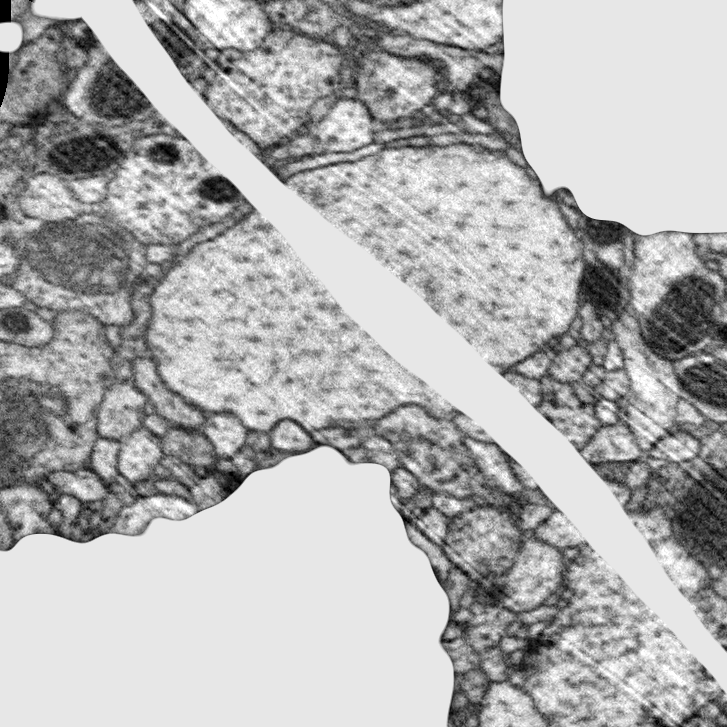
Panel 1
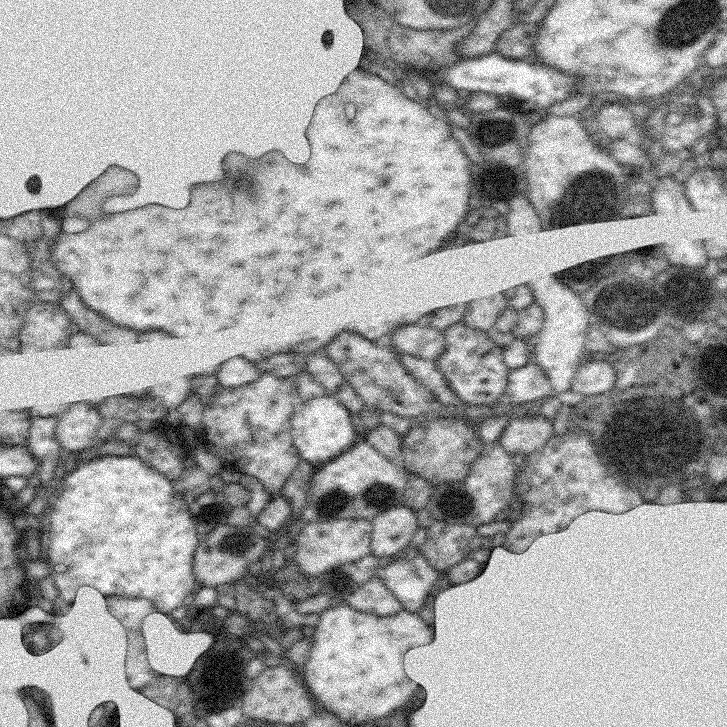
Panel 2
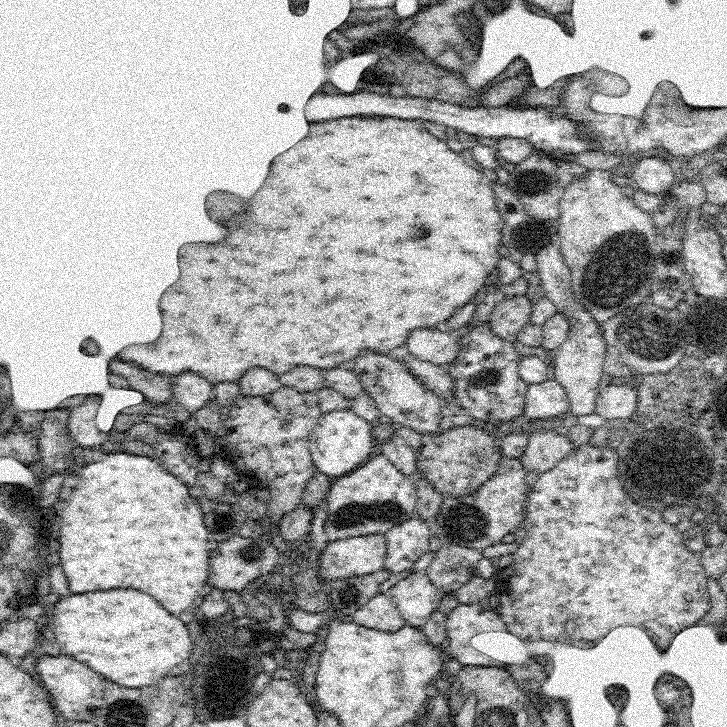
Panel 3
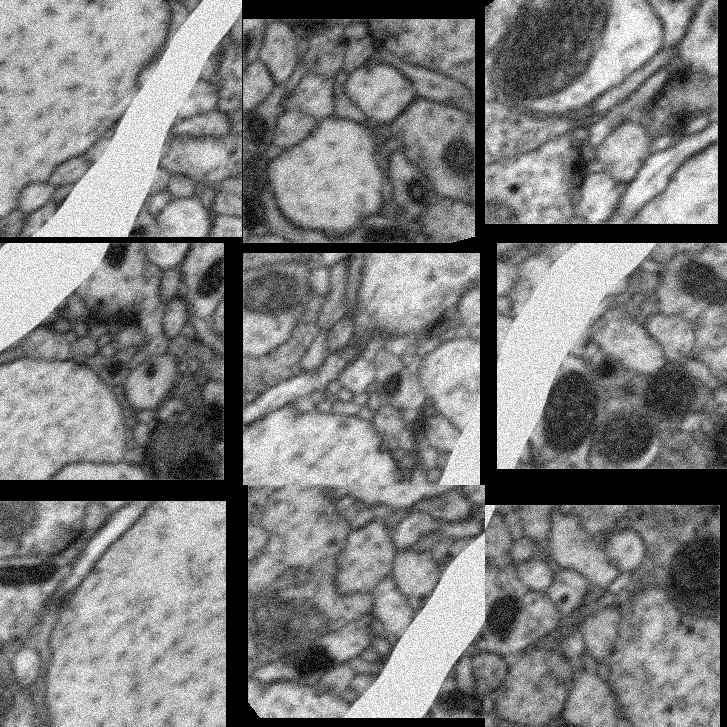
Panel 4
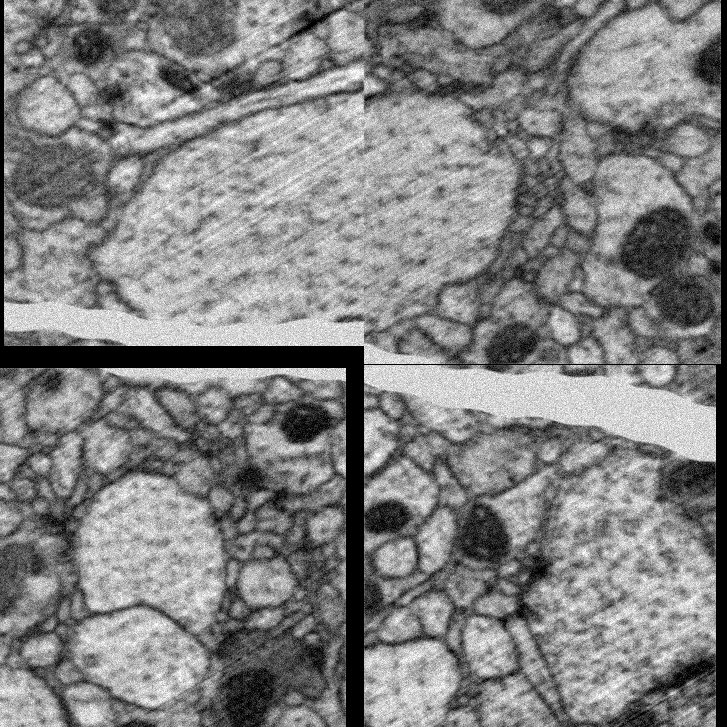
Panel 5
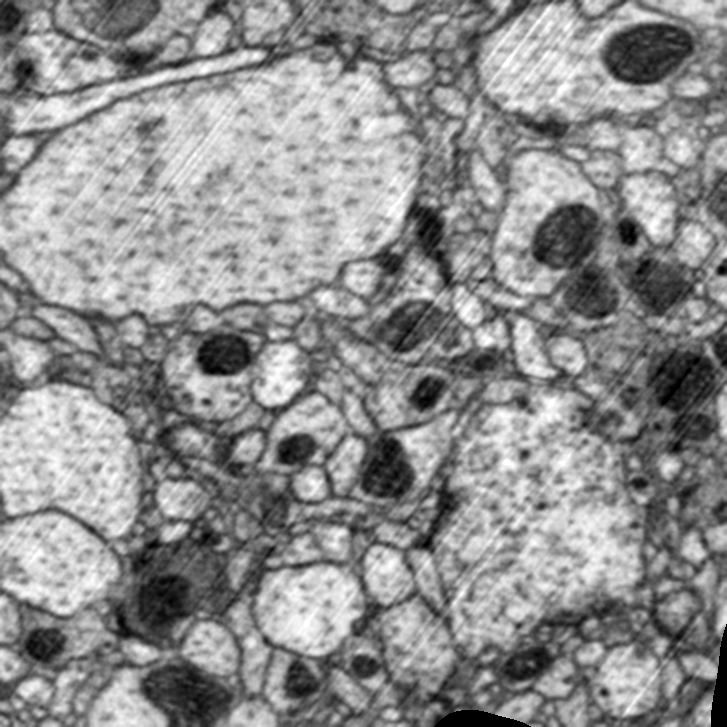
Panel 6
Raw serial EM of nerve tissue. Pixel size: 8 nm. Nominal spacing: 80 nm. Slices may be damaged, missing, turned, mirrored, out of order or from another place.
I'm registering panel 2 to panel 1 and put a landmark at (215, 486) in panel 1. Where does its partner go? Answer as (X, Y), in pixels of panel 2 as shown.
(161, 436)

